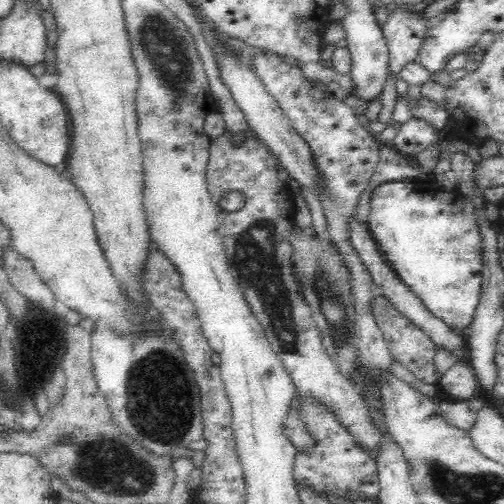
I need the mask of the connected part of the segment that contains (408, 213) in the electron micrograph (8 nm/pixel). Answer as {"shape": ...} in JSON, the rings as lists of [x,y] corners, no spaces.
{"shape":[[[424,180],[390,181],[376,188],[366,221],[386,259],[392,263],[398,276],[422,299],[424,306],[448,326],[466,332],[476,316],[483,282],[478,225],[470,205],[458,192],[442,190],[437,184]]]}

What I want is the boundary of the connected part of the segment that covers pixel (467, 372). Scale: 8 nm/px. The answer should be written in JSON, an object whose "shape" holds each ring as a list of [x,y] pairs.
{"shape":[[[458,362],[449,368],[436,383],[444,388],[446,394],[458,400],[471,399],[480,391],[480,384],[474,369],[464,365],[464,362]]]}

